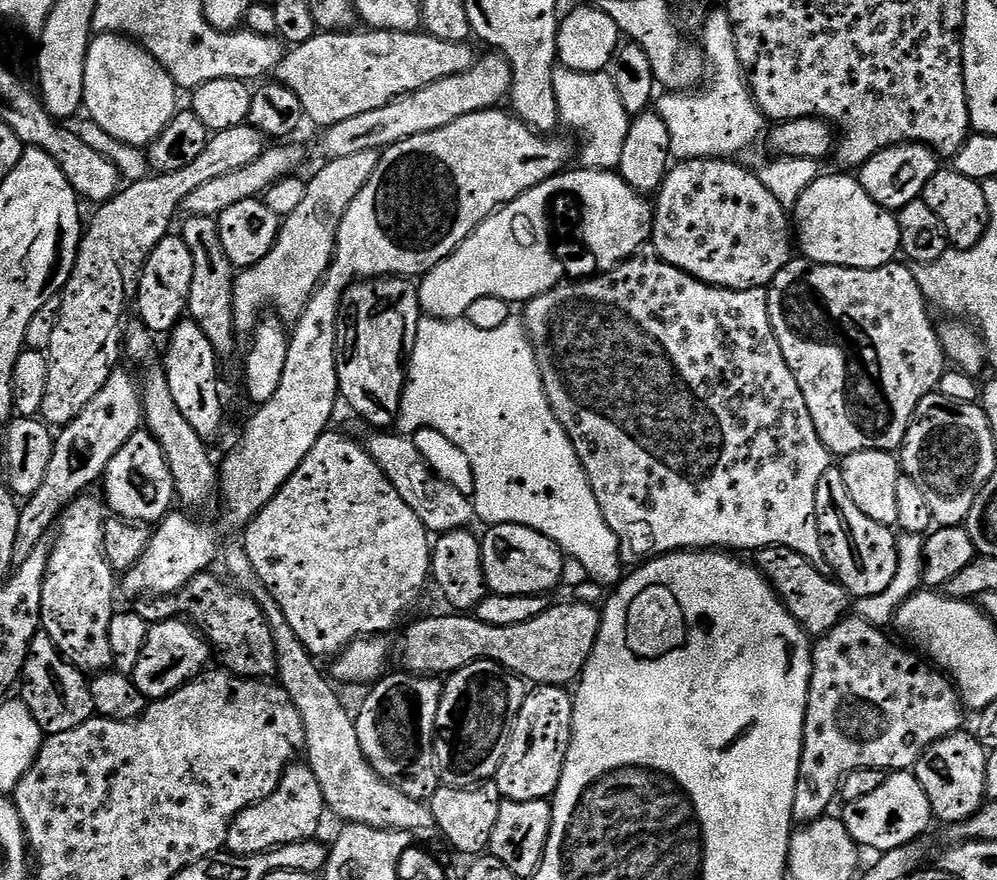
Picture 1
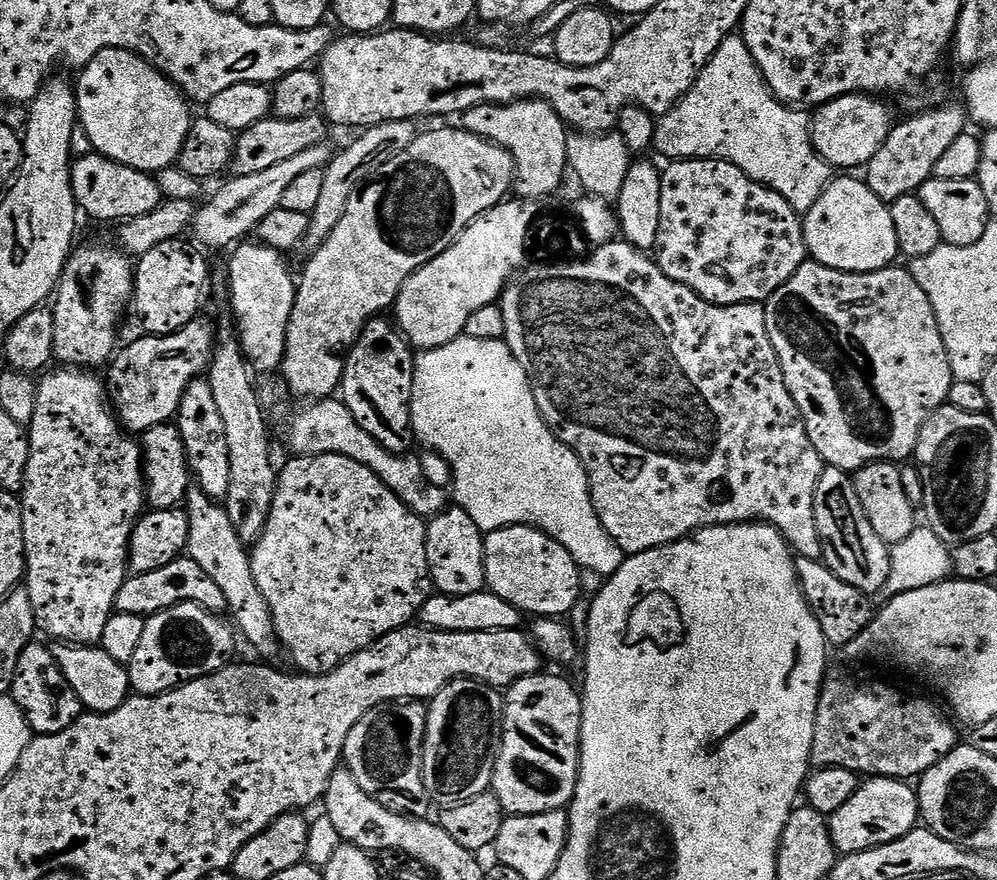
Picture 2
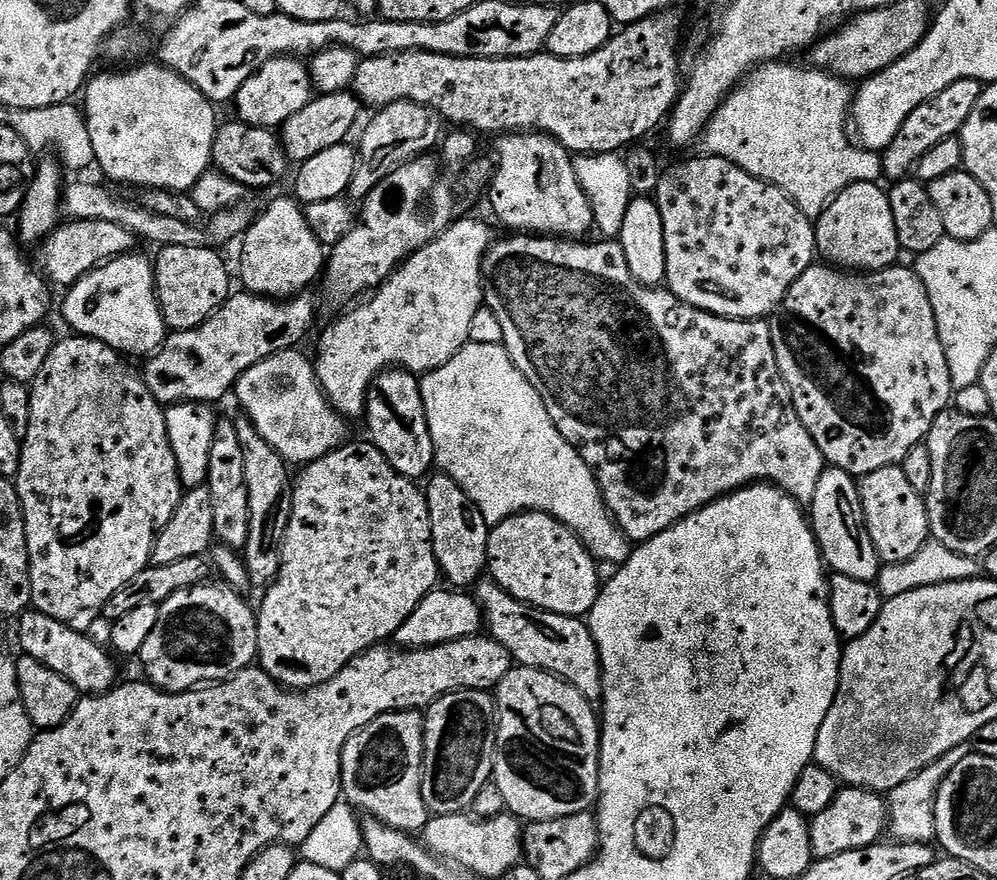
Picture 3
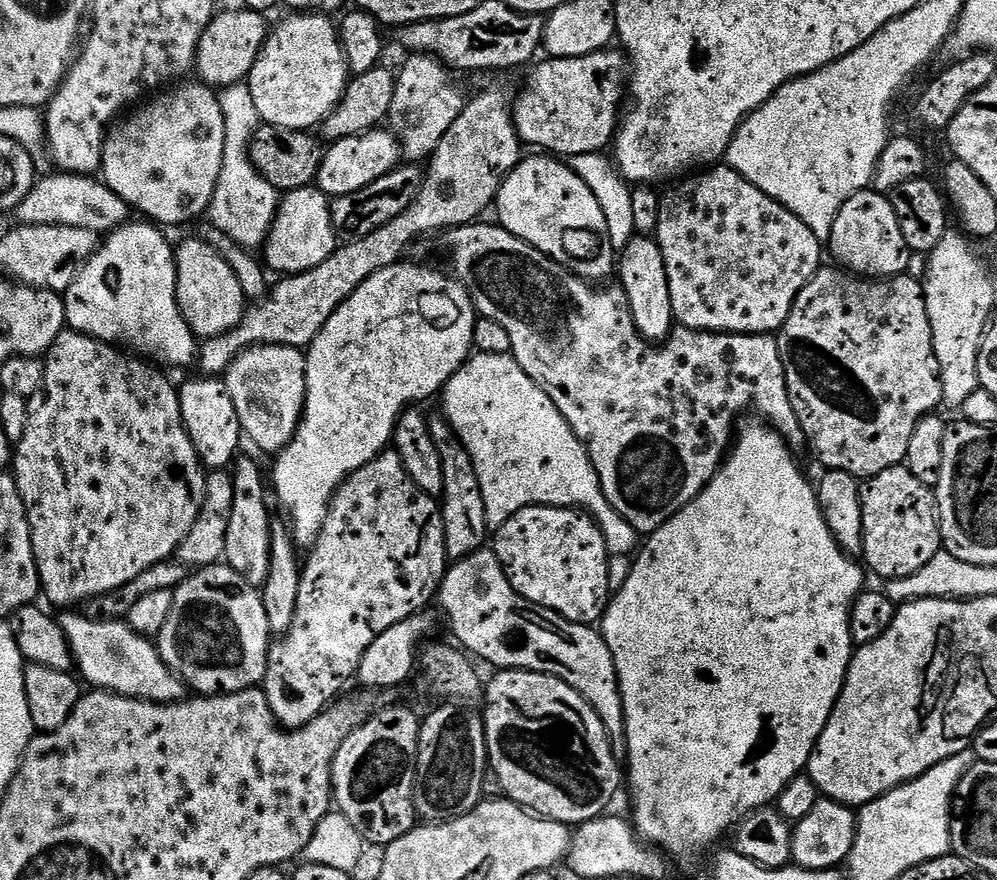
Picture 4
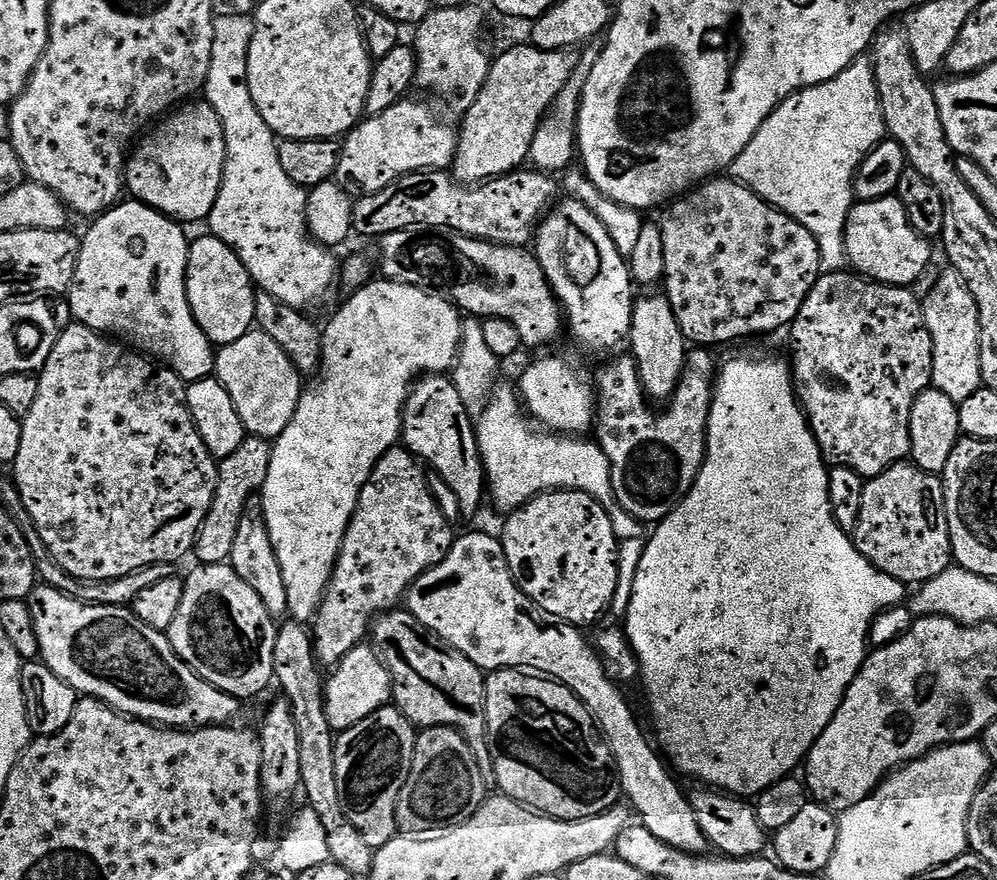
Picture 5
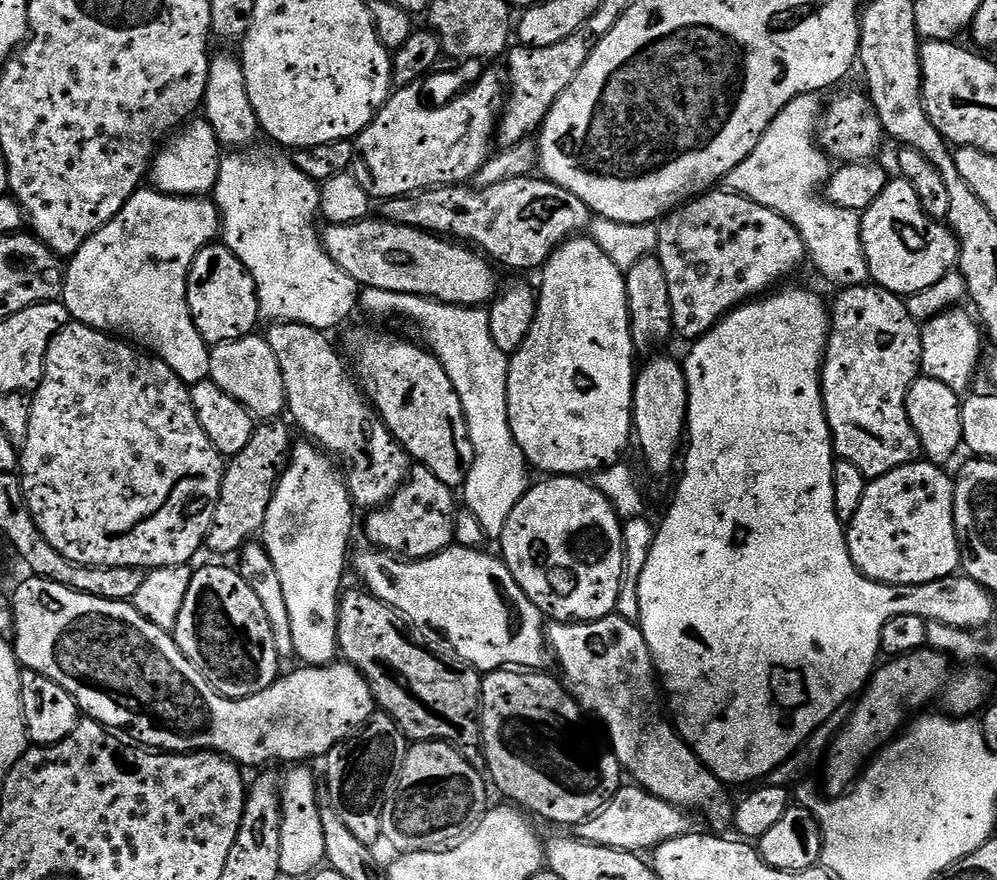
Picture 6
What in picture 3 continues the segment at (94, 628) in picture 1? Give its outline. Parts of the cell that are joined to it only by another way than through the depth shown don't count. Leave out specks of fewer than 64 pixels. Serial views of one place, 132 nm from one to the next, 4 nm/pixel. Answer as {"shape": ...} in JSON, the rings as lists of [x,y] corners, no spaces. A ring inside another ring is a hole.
{"shape":[[[68,334],[65,340],[64,337],[57,339],[54,350],[50,350],[50,358],[46,358],[42,370],[38,370],[38,378],[34,378],[30,385],[30,426],[22,437],[20,468],[14,477],[26,526],[32,583],[31,607],[82,633],[87,633],[90,629],[88,627],[96,619],[101,619],[106,602],[110,602],[110,598],[114,598],[114,594],[118,594],[118,590],[122,590],[126,582],[130,582],[143,568],[152,564],[152,548],[156,545],[156,537],[164,529],[166,522],[174,518],[186,491],[180,483],[180,467],[174,458],[170,434],[166,430],[165,405],[156,401],[154,394],[150,394],[143,375],[137,369],[135,372],[127,363],[131,364],[121,353],[89,336]]]}

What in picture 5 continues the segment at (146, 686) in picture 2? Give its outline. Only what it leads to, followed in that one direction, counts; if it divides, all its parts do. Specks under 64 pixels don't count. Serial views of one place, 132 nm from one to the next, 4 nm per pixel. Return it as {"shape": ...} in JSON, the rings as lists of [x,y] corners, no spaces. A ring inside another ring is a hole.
{"shape":[[[227,563],[200,564],[184,580],[182,606],[174,622],[167,630],[168,641],[180,657],[189,664],[210,686],[235,696],[241,702],[247,702],[251,696],[264,692],[274,680],[274,638],[277,621],[262,606],[262,598],[238,578],[238,574]]]}

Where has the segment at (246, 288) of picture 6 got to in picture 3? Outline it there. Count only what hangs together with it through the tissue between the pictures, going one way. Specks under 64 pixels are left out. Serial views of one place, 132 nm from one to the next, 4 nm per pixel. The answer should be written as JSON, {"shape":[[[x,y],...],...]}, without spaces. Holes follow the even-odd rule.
{"shape":[[[191,244],[166,246],[155,253],[156,297],[169,329],[185,332],[196,328],[228,301],[234,285],[223,258],[211,250],[216,251],[208,246]]]}

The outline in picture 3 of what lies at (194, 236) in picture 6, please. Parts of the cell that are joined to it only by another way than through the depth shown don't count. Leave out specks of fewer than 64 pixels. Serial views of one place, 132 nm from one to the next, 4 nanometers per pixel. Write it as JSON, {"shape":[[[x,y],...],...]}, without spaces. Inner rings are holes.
{"shape":[[[129,254],[95,268],[64,296],[64,320],[78,336],[89,336],[125,357],[147,358],[164,347],[166,325],[156,297],[156,270],[151,259]]]}

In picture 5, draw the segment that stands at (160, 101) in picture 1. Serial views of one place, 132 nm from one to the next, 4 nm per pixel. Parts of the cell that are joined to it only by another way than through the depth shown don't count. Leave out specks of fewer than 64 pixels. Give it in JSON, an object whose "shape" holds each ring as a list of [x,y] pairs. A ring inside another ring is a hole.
{"shape":[[[185,103],[183,106],[177,107],[171,114],[165,115],[131,149],[124,170],[127,191],[135,199],[139,200],[141,204],[149,204],[163,216],[169,216],[170,219],[183,222],[185,225],[192,224],[195,220],[207,221],[210,210],[214,210],[214,202],[218,198],[218,190],[222,186],[222,174],[226,162],[226,138],[222,134],[222,122],[218,118],[218,114],[214,114],[214,110],[208,103],[196,103]]]}

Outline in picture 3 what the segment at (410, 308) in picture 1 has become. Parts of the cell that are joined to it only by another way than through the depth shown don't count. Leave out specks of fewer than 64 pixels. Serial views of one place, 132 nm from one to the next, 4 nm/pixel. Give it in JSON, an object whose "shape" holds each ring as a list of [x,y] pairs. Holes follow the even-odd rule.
{"shape":[[[389,368],[376,377],[368,390],[367,420],[368,432],[372,435],[369,436],[370,443],[382,450],[386,462],[390,462],[398,474],[420,482],[433,471],[436,462],[434,442],[426,422],[426,406],[422,402],[420,380],[413,373],[404,368]]]}

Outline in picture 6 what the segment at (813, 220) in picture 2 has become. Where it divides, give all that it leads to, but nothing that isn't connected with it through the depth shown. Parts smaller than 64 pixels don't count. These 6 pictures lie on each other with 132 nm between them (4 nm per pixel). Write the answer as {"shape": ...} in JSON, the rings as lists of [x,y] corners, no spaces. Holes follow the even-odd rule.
{"shape":[[[903,178],[889,179],[886,190],[861,215],[860,229],[871,283],[901,298],[934,286],[942,274],[957,267],[958,241],[952,229],[947,223],[928,219],[918,202],[918,194],[914,194],[914,186]]]}

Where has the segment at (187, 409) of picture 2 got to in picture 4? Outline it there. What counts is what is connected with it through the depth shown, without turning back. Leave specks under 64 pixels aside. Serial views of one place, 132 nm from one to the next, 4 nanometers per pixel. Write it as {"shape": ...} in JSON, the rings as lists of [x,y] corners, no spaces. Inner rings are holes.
{"shape":[[[245,454],[237,455],[234,463],[231,465],[230,471],[232,474],[232,481],[234,482],[234,506],[230,509],[230,526],[226,526],[226,550],[224,551],[223,563],[227,564],[228,567],[234,569],[238,575],[242,578],[246,578],[246,582],[250,585],[251,588],[255,588],[257,590],[263,589],[264,583],[266,582],[266,578],[270,574],[270,536],[269,534],[272,532],[272,520],[268,518],[268,500],[270,504],[270,496],[266,491],[266,476],[260,473],[260,468],[255,464],[254,461],[251,460],[250,457],[244,456]]]}

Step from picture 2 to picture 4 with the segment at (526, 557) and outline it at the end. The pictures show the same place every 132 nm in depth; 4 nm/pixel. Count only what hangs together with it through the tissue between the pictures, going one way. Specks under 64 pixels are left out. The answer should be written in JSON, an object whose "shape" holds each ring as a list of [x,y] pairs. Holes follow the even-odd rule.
{"shape":[[[523,508],[500,528],[495,529],[494,551],[504,568],[510,586],[531,604],[549,608],[575,624],[596,626],[604,619],[610,593],[607,588],[607,564],[610,557],[606,538],[591,516],[574,508]]]}

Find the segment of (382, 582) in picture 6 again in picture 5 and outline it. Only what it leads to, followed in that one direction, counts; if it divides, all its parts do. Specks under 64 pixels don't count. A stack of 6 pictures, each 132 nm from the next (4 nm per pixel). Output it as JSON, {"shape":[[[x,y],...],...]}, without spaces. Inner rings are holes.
{"shape":[[[488,532],[457,535],[446,558],[442,558],[442,562],[423,572],[408,588],[406,608],[414,618],[418,618],[418,622],[422,622],[422,626],[431,628],[434,634],[450,642],[450,646],[462,650],[462,654],[466,654],[466,658],[470,658],[470,662],[474,662],[485,673],[531,670],[549,680],[555,680],[558,684],[566,685],[584,703],[584,709],[592,715],[592,723],[599,728],[600,735],[604,737],[604,742],[616,763],[623,799],[628,799],[631,811],[635,815],[636,812],[640,815],[637,816],[639,823],[643,824],[646,830],[650,830],[654,838],[666,842],[666,846],[674,846],[674,850],[682,850],[695,856],[705,855],[709,851],[708,839],[698,826],[698,818],[694,814],[689,797],[686,792],[684,796],[683,790],[676,785],[677,777],[670,771],[669,765],[665,761],[665,765],[660,761],[661,753],[654,747],[650,736],[648,741],[647,734],[640,729],[640,724],[636,721],[623,690],[620,689],[623,687],[608,675],[604,660],[596,651],[593,641],[589,637],[587,640],[577,625],[567,624],[566,621],[543,612],[516,585],[516,579],[512,577],[504,557],[504,545],[497,537],[495,540]]]}

